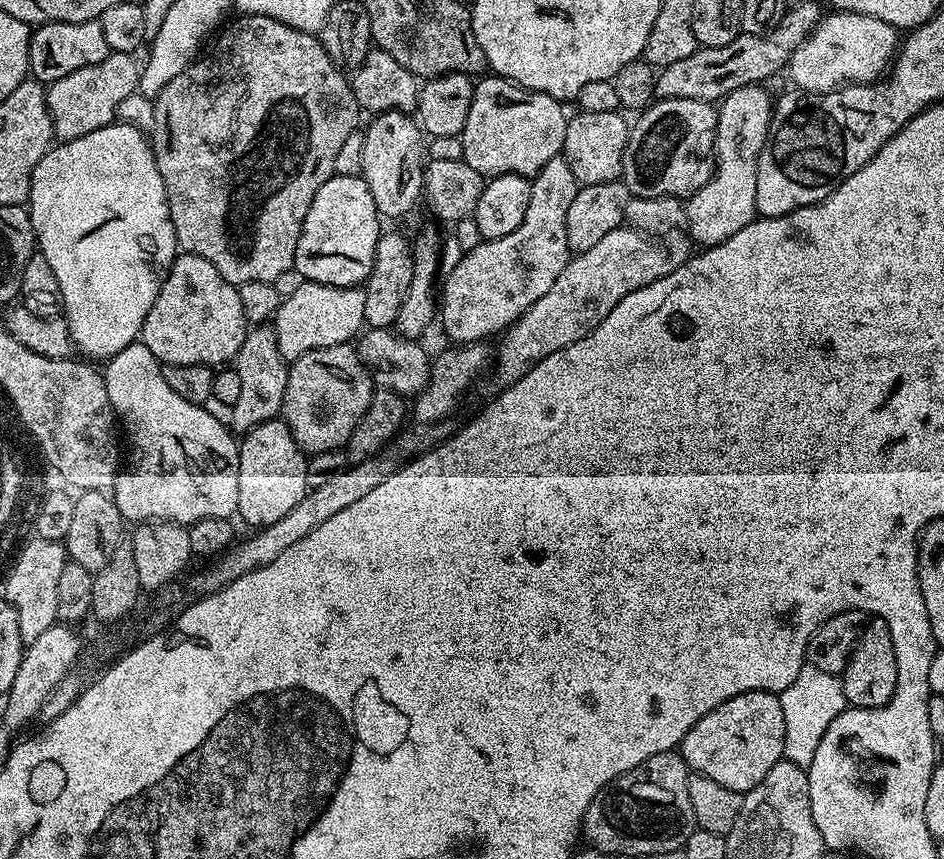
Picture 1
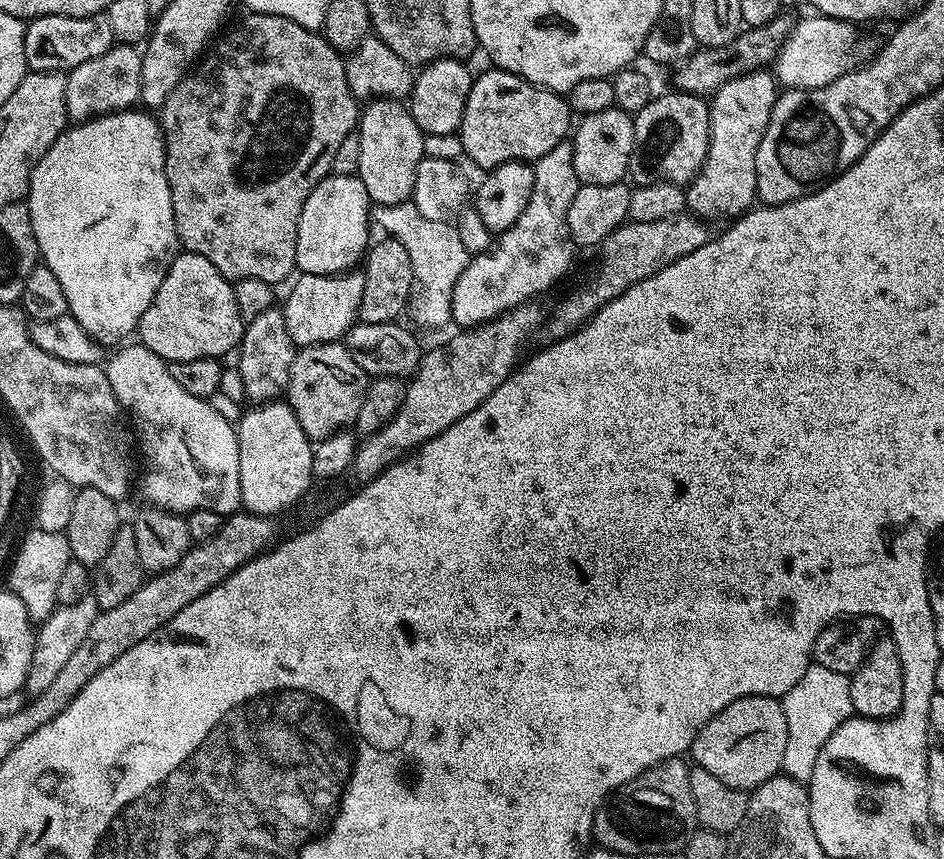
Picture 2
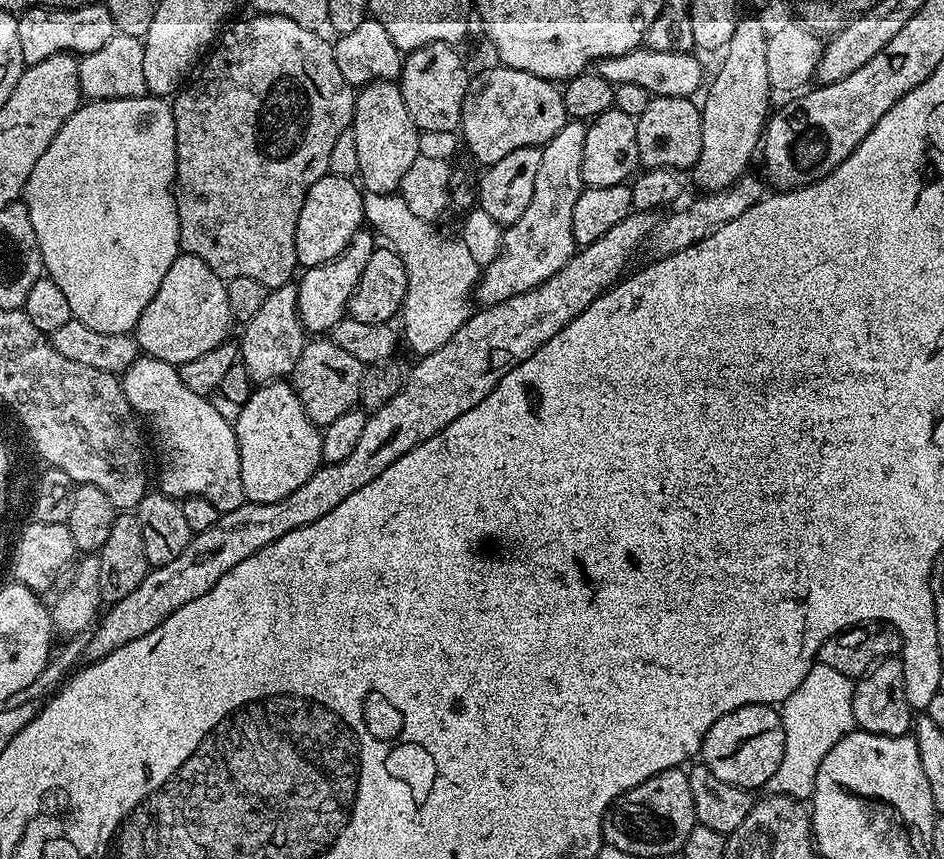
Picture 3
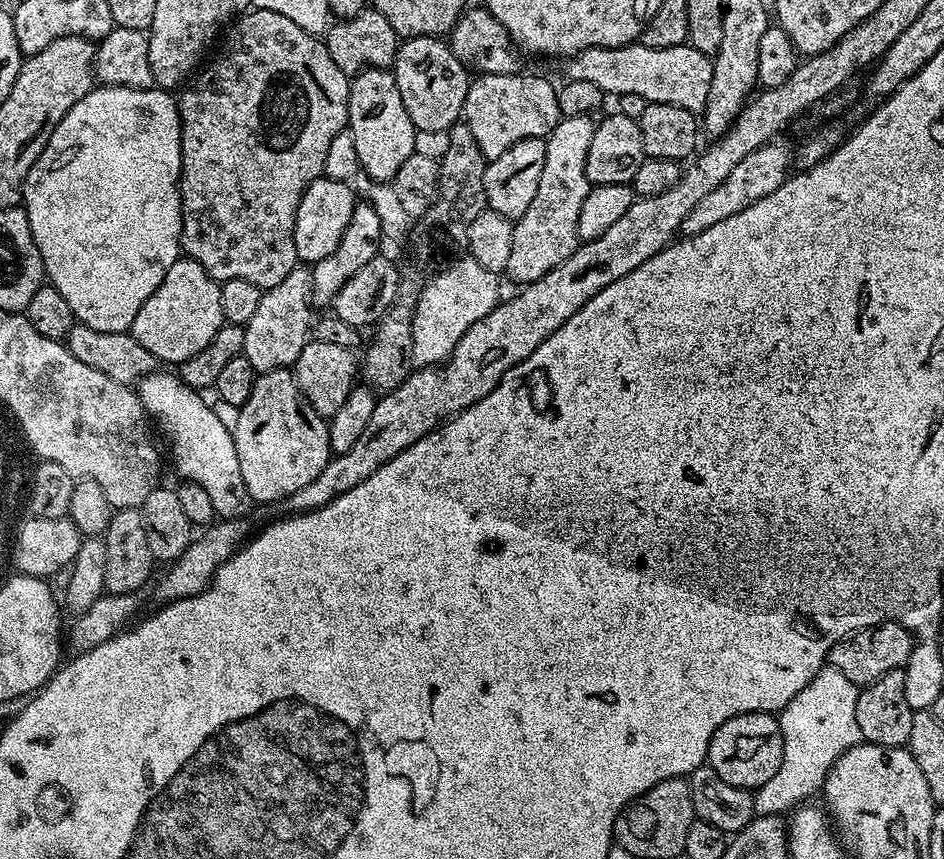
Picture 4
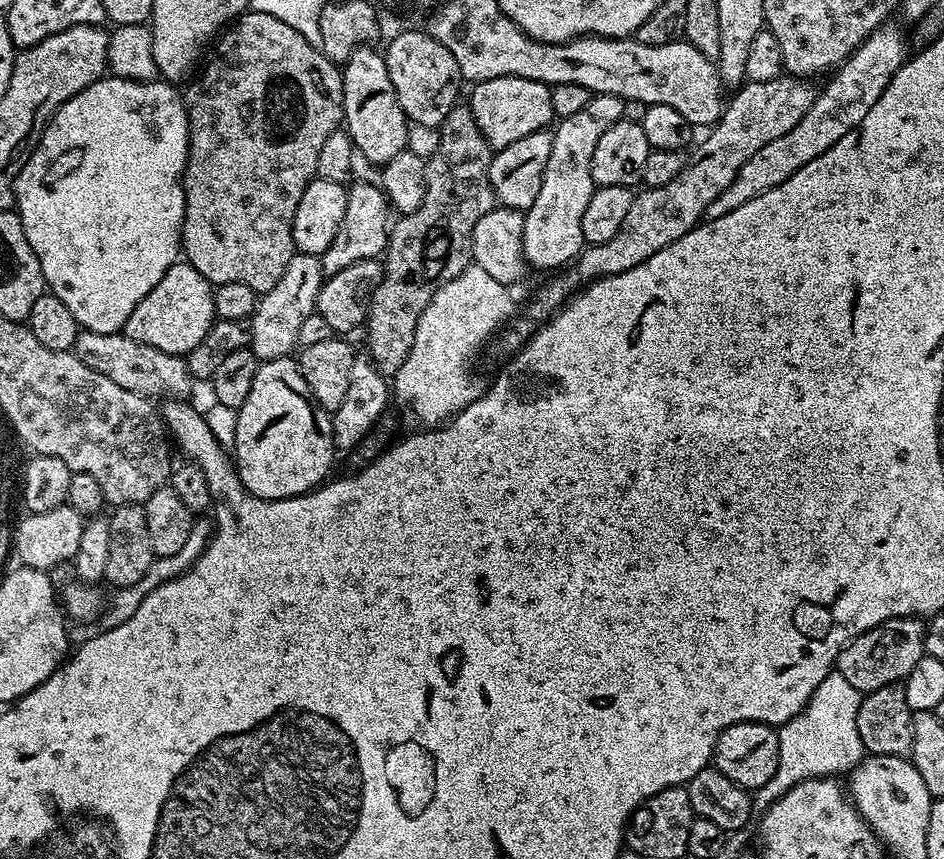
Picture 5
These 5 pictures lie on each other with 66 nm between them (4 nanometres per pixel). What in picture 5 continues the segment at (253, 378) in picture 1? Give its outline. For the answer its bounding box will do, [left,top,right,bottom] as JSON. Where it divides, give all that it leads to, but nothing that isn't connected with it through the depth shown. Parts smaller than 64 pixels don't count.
[250,252,325,362]

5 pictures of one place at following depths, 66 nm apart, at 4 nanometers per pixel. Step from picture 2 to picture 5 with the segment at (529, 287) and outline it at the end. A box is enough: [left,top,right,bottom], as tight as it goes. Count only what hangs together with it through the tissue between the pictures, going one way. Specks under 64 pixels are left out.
[522,94,625,270]

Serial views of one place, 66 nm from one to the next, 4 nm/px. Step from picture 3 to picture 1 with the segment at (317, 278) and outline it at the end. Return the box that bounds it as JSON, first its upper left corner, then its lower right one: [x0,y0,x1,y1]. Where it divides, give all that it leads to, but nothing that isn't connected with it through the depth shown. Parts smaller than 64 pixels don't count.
[274,282,366,362]

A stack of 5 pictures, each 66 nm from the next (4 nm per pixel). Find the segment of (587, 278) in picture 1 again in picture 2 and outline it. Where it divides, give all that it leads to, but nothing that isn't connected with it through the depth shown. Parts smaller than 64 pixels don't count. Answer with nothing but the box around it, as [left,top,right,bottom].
[546,214,710,341]

